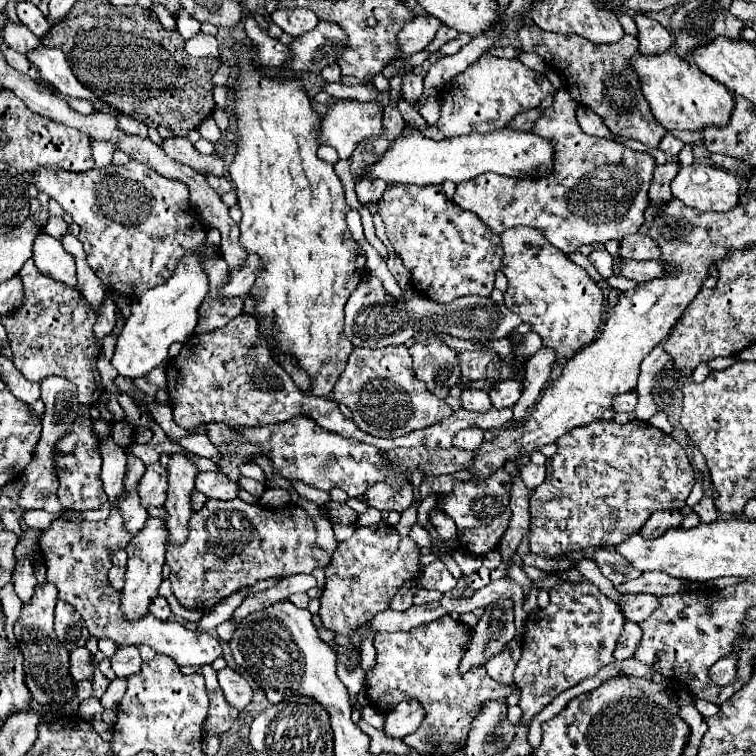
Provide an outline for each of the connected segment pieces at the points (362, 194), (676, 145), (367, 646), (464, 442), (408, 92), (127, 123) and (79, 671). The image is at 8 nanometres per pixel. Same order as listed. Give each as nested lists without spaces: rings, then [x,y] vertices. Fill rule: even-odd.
[[[361,178],[355,184],[355,192],[357,192],[357,198],[361,204],[377,202],[381,198],[381,194],[385,192],[385,188],[387,188],[387,184],[381,178]]]
[[[667,134],[667,136],[661,140],[659,150],[667,152],[667,154],[671,154],[671,156],[677,156],[677,154],[683,150],[683,146],[685,146],[685,142],[681,142],[681,140],[679,140],[677,136],[673,136],[673,134]]]
[[[367,636],[367,640],[363,640],[361,644],[361,668],[367,672],[371,669],[371,664],[375,662],[375,650],[373,650],[373,638]]]
[[[469,428],[469,430],[463,430],[455,436],[453,444],[457,448],[463,448],[463,450],[477,450],[481,444],[483,444],[483,430],[479,428]]]
[[[405,72],[405,74],[403,74],[401,92],[403,92],[405,100],[407,100],[409,104],[413,104],[413,102],[421,96],[421,92],[423,92],[423,78],[417,76],[415,72]]]
[[[117,116],[117,122],[119,122],[119,128],[123,130],[123,132],[127,132],[127,134],[137,134],[137,136],[147,136],[147,126],[143,124],[143,122],[137,122],[137,120],[133,120],[133,118],[129,118],[129,116]]]
[[[75,648],[71,652],[71,676],[79,680],[93,680],[93,668],[89,668],[89,650]]]

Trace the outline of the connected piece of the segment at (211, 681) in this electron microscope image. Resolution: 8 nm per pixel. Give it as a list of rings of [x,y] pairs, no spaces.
[[[205,664],[201,666],[203,668],[203,676],[205,676],[205,685],[207,692],[209,692],[209,700],[211,700],[211,706],[209,706],[209,716],[203,724],[203,732],[209,736],[209,734],[223,734],[231,728],[233,720],[237,718],[237,710],[231,708],[227,704],[227,700],[223,698],[223,692],[219,688],[219,682],[217,682],[217,676],[215,676],[215,670],[211,664]]]

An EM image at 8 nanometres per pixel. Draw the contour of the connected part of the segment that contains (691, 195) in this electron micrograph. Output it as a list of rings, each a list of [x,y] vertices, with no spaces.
[[[707,164],[681,166],[671,180],[673,196],[685,206],[709,212],[731,210],[739,200],[739,180],[733,172]]]

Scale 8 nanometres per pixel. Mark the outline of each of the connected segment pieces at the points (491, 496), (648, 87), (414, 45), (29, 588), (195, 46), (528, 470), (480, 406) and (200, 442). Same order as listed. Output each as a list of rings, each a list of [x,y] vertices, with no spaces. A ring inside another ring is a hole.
[[[497,470],[485,480],[455,480],[453,490],[443,494],[439,500],[439,508],[451,516],[457,524],[457,548],[471,556],[485,556],[489,550],[499,546],[503,532],[507,530],[507,522],[511,518],[509,510],[509,490],[511,476],[505,470]]]
[[[673,50],[663,54],[635,54],[631,58],[631,68],[635,70],[643,96],[651,106],[653,116],[669,130],[701,130],[709,124],[727,124],[733,108],[733,94],[727,92],[723,84],[709,78],[687,58],[675,56]]]
[[[413,16],[413,20],[399,32],[399,58],[421,52],[435,38],[441,26],[443,22],[435,16]]]
[[[29,558],[17,560],[15,572],[13,572],[13,584],[15,584],[15,592],[23,600],[23,604],[29,604],[35,594],[35,586],[37,586],[37,578],[33,574],[33,564]]]
[[[197,32],[193,38],[189,38],[185,42],[185,50],[191,56],[215,56],[215,58],[221,58],[215,36],[205,34],[205,32]]]
[[[533,462],[525,464],[519,472],[521,472],[521,478],[529,490],[535,490],[545,480],[545,466],[535,466]]]
[[[463,390],[461,394],[461,402],[463,402],[463,408],[469,410],[469,412],[487,412],[491,410],[491,398],[485,390]]]
[[[193,434],[193,436],[187,436],[183,440],[177,440],[177,444],[181,444],[187,450],[191,450],[193,454],[205,456],[205,458],[209,458],[213,462],[221,460],[219,448],[215,448],[215,444],[211,444],[211,440],[207,440],[207,434]]]

